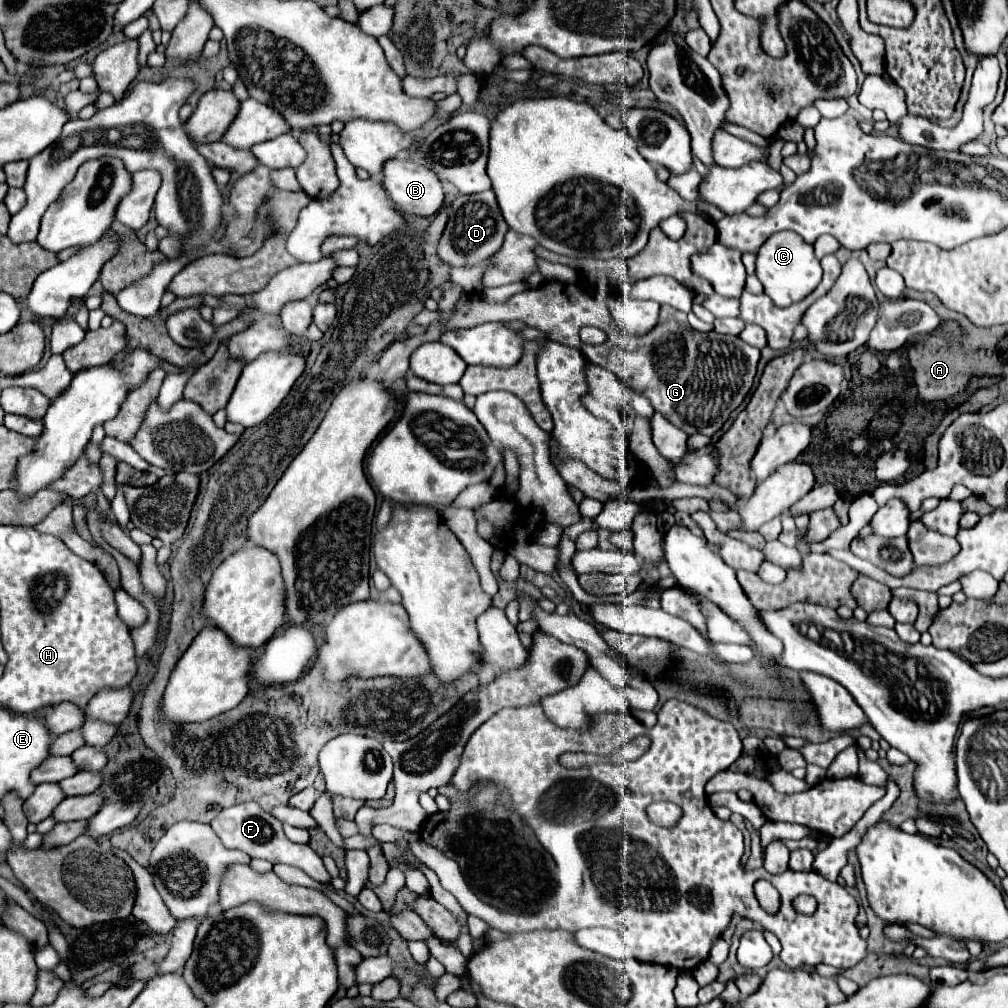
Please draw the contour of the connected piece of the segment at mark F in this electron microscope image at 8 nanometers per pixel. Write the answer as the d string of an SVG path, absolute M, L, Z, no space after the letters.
M242 802L242 804L220 810L210 826L226 848L242 850L250 858L264 858L272 864L288 864L288 866L300 868L302 872L306 872L310 878L318 882L330 882L330 874L326 872L322 858L310 846L290 842L282 830L282 822L274 818L270 812L262 810L256 802Z

